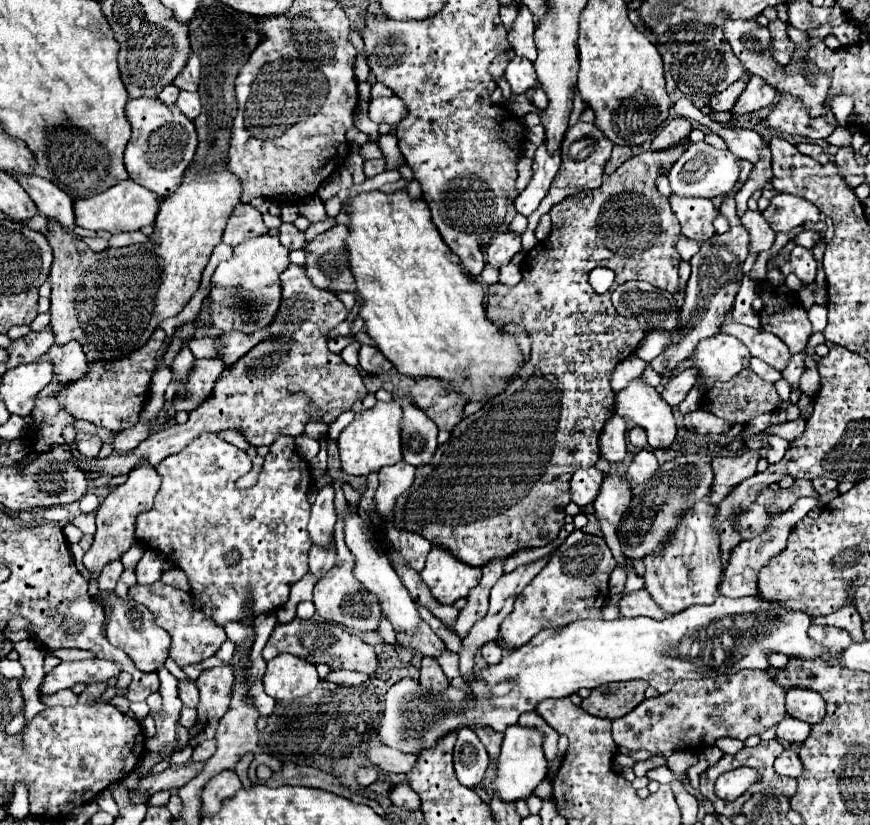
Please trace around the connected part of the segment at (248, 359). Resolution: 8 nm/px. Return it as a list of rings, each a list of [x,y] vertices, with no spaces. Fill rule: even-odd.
[[[291,264],[283,274],[281,274],[281,286],[283,286],[283,302],[281,308],[275,316],[275,320],[271,322],[269,330],[271,334],[277,338],[279,344],[271,344],[271,342],[263,342],[257,344],[251,352],[247,352],[247,356],[243,356],[243,360],[235,362],[233,366],[227,366],[223,376],[217,380],[215,384],[215,392],[193,412],[189,412],[189,420],[185,424],[175,424],[169,426],[165,430],[159,430],[155,434],[151,434],[147,440],[143,440],[135,450],[127,452],[127,454],[111,454],[105,460],[99,458],[87,458],[87,460],[79,460],[79,466],[87,472],[101,472],[101,474],[129,474],[137,464],[141,464],[141,460],[149,462],[151,466],[159,464],[159,460],[163,460],[165,456],[171,456],[173,452],[183,450],[187,444],[191,444],[195,438],[199,438],[205,432],[221,432],[221,430],[229,430],[229,428],[247,428],[247,442],[253,446],[271,446],[277,438],[281,436],[299,436],[305,430],[305,424],[311,420],[311,408],[307,406],[307,402],[313,402],[313,406],[319,408],[317,418],[323,422],[333,422],[341,412],[351,410],[353,402],[359,398],[365,398],[367,388],[363,384],[363,378],[359,374],[357,368],[349,366],[347,362],[343,362],[341,356],[329,352],[327,348],[327,334],[347,318],[347,308],[341,304],[341,300],[329,292],[329,290],[321,290],[317,288],[309,276],[307,276],[307,268],[305,266],[297,266]],[[295,382],[299,384],[299,392],[291,394],[287,390],[287,386]]]

